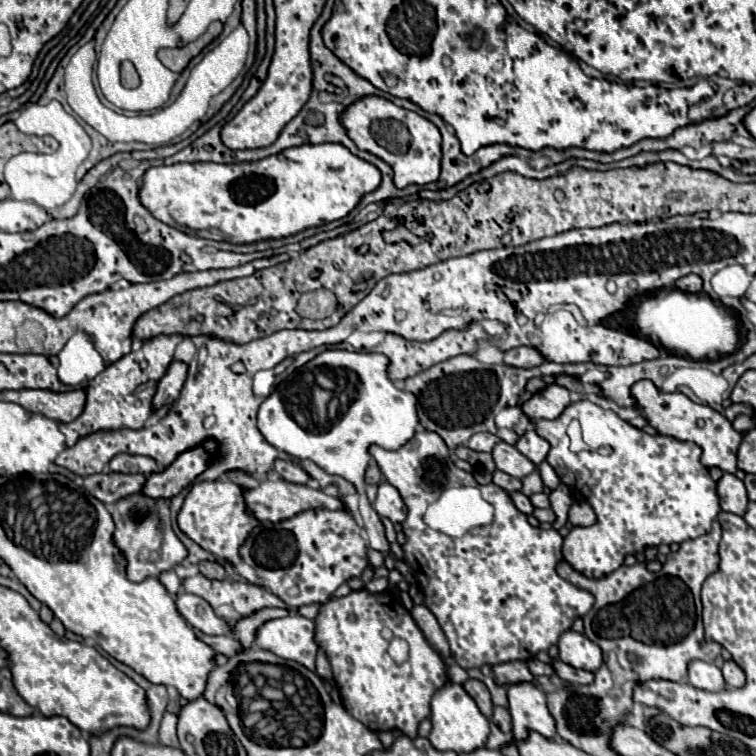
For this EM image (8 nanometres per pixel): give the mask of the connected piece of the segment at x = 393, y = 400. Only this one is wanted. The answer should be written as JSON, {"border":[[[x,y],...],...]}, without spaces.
{"border":[[[326,349],[308,361],[304,367],[296,369],[288,379],[284,379],[260,405],[258,411],[258,429],[264,439],[276,449],[286,451],[296,459],[310,459],[320,465],[330,475],[340,475],[346,481],[354,483],[358,493],[364,489],[364,471],[370,463],[368,447],[380,445],[384,449],[398,449],[408,439],[412,439],[418,413],[416,399],[410,391],[398,389],[388,373],[388,359],[378,353],[358,353],[344,349]]]}

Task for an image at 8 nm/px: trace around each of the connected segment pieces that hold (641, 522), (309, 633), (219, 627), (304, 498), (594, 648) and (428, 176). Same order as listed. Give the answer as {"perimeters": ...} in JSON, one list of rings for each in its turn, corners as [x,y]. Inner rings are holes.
{"perimeters":[[[[576,401],[570,403],[556,419],[538,419],[534,421],[536,433],[544,437],[550,443],[550,451],[546,461],[554,467],[560,481],[566,483],[572,491],[576,491],[582,499],[586,499],[596,515],[598,523],[592,527],[574,527],[564,537],[564,559],[586,577],[604,577],[612,571],[616,571],[626,555],[640,553],[646,545],[658,547],[660,543],[682,543],[688,539],[696,539],[710,531],[712,521],[720,513],[716,483],[710,477],[708,469],[700,463],[702,449],[696,443],[678,441],[668,435],[648,435],[636,427],[632,427],[628,421],[622,421],[614,411],[602,409],[600,405],[592,401]],[[572,419],[578,419],[582,425],[584,439],[590,439],[590,447],[612,447],[610,455],[598,455],[596,451],[582,451],[572,453],[568,447],[568,435],[566,427]]],[[[288,615],[282,619],[264,621],[256,629],[254,645],[282,659],[292,659],[314,671],[318,647],[314,643],[314,621],[302,615]]],[[[180,591],[180,595],[176,595],[176,609],[188,625],[206,635],[230,635],[226,621],[220,619],[202,597]]],[[[262,479],[258,483],[258,487],[242,487],[242,495],[244,495],[244,503],[246,503],[246,511],[250,511],[250,515],[254,515],[258,521],[282,521],[288,517],[294,517],[300,511],[306,509],[314,509],[314,507],[326,507],[326,509],[342,509],[344,505],[340,503],[340,499],[326,495],[322,489],[312,489],[308,485],[296,485],[284,479],[278,481],[270,481],[270,479]]],[[[568,629],[558,639],[560,661],[586,671],[596,671],[602,665],[602,649],[590,641],[586,635]]],[[[364,95],[362,99],[350,103],[346,111],[342,111],[340,123],[346,129],[348,137],[358,145],[358,149],[380,157],[392,167],[396,187],[402,189],[410,183],[426,185],[438,179],[440,159],[442,159],[442,151],[440,151],[442,139],[438,127],[426,117],[408,111],[404,107],[398,107],[384,97]]]]}

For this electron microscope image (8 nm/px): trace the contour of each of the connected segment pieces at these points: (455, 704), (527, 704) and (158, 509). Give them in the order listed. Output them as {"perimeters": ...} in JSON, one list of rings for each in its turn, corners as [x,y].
{"perimeters":[[[[452,681],[446,683],[432,697],[430,721],[432,721],[432,731],[430,731],[428,739],[436,749],[444,749],[444,751],[470,753],[476,747],[484,747],[488,733],[490,733],[488,719],[482,715],[482,711],[478,711],[478,705],[474,703],[474,699],[470,699],[470,695],[464,691],[462,685],[452,683]]],[[[538,681],[510,685],[508,703],[512,707],[512,733],[516,739],[524,739],[530,729],[548,739],[556,737],[554,719],[546,707],[546,693]]],[[[142,493],[126,495],[126,499],[118,499],[118,503],[114,503],[112,519],[116,525],[112,541],[126,559],[126,577],[130,581],[158,577],[162,571],[168,571],[186,559],[188,551],[170,525],[168,499],[150,499]]]]}

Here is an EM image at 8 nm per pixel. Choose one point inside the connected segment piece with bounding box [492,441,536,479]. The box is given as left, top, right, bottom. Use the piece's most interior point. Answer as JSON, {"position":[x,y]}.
{"position":[507,458]}

